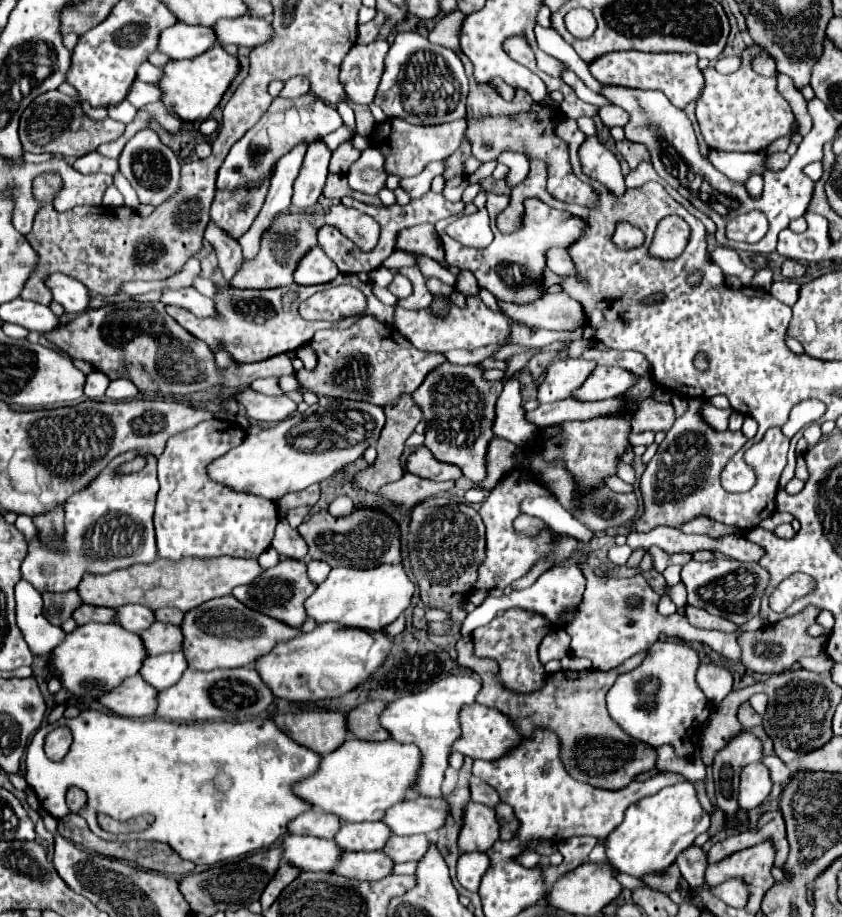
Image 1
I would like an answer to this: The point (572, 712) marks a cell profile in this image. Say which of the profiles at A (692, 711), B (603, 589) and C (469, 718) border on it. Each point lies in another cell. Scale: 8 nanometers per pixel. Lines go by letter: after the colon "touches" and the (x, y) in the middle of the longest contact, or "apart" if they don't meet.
A: touches (611, 717)
B: touches (621, 664)
C: touches (502, 714)

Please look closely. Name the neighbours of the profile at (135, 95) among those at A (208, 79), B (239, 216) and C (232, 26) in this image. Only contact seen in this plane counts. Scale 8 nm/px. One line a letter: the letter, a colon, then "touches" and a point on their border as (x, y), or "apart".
A: touches (159, 89)
B: apart
C: apart

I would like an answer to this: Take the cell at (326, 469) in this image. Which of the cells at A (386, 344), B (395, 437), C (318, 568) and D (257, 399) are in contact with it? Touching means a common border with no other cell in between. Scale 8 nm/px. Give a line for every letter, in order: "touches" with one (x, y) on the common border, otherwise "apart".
A: touches (352, 399)
B: touches (382, 427)
C: apart
D: touches (280, 421)

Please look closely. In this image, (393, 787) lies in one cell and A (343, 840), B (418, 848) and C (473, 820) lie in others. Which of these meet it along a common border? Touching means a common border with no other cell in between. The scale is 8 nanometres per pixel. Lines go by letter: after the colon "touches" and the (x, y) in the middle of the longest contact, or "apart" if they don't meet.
A: touches (361, 821)
B: apart
C: apart

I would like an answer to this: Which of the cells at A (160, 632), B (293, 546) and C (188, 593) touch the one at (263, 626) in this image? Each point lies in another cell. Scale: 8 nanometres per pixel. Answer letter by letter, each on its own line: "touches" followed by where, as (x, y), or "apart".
A: touches (182, 637)
B: apart
C: touches (207, 601)

